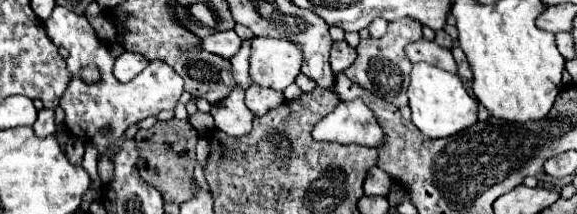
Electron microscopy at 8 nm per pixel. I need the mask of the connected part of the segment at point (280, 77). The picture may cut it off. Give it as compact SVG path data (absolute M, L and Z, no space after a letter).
M255 37L251 41L249 75L253 83L261 87L285 91L285 87L291 85L299 75L301 61L301 49L287 39Z

